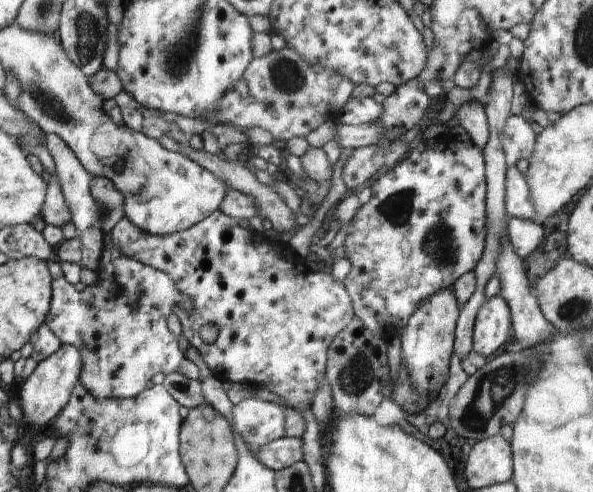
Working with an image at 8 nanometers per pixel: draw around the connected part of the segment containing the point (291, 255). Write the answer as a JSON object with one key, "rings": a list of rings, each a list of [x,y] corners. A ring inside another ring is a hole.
{"rings":[[[215,210],[209,217],[201,220],[192,228],[182,231],[181,233],[171,235],[151,235],[145,232],[138,231],[136,227],[125,217],[121,218],[115,224],[111,232],[112,246],[124,256],[133,258],[142,264],[151,266],[164,274],[175,282],[177,291],[183,296],[187,296],[193,302],[193,310],[187,312],[189,320],[181,320],[183,324],[182,336],[187,340],[190,346],[193,346],[198,354],[201,354],[202,360],[207,364],[211,374],[213,374],[221,382],[239,383],[245,387],[252,387],[256,385],[264,386],[265,389],[275,394],[285,407],[297,411],[305,410],[312,406],[312,401],[320,385],[324,384],[326,380],[326,367],[328,366],[328,359],[326,351],[329,349],[331,342],[337,337],[337,334],[344,330],[354,318],[354,309],[348,296],[347,290],[343,282],[337,282],[332,274],[325,274],[325,272],[313,272],[303,259],[289,243],[280,242],[277,239],[267,238],[264,233],[258,233],[250,228],[241,228],[238,226],[235,217],[229,217],[222,214],[219,210]],[[205,324],[216,324],[219,327],[219,336],[217,340],[211,345],[202,342],[199,331]]]}

